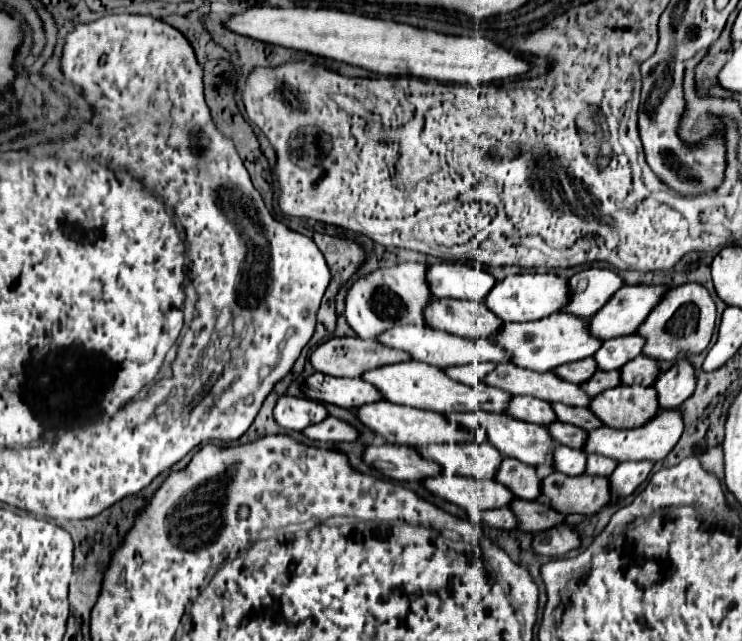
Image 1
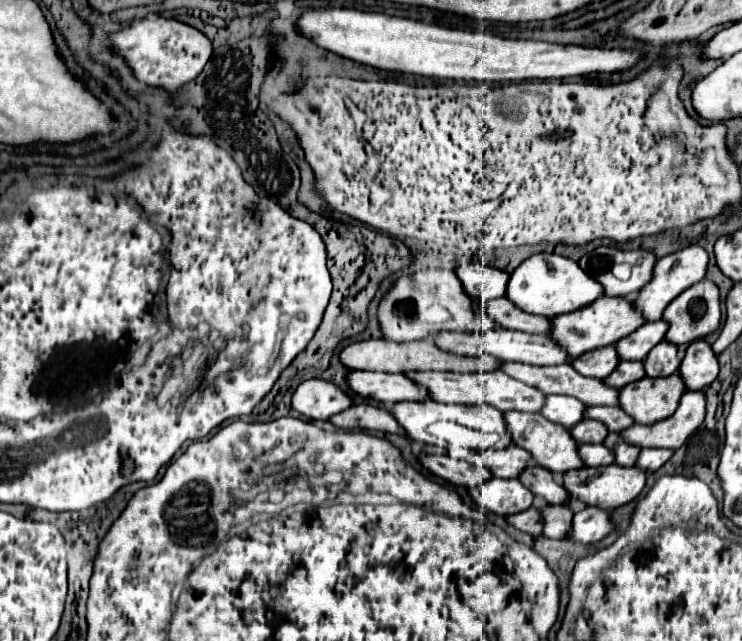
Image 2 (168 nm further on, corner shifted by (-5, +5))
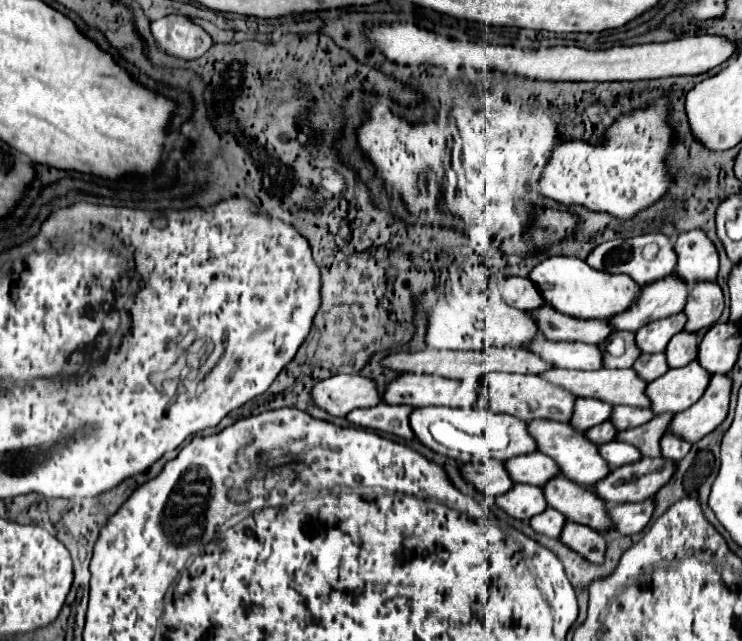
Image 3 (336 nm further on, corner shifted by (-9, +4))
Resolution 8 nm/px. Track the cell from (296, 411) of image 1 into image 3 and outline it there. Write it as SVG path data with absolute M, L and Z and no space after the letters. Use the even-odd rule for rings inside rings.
M332 375L310 391L312 403L334 417L346 417L352 409L380 403L376 383L362 375Z

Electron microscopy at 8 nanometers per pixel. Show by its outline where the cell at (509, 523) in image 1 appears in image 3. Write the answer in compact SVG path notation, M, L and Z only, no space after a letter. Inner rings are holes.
M548 507L540 515L534 515L528 523L536 533L542 533L542 535L548 535L548 537L558 537L564 523L566 523L566 517L560 511Z

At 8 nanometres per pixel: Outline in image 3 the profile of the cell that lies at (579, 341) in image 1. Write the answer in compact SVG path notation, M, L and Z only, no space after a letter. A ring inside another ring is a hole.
M668 275L660 281L654 281L640 289L640 299L636 299L636 307L628 307L624 315L616 315L616 319L608 319L616 331L632 331L636 333L644 323L652 319L664 319L668 315L680 313L684 309L688 295L686 283L682 283L676 275Z

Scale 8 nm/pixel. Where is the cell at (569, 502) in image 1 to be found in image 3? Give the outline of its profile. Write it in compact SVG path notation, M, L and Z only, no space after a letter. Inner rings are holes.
M644 457L636 463L610 471L604 479L600 479L600 483L594 485L594 489L608 505L638 503L654 497L656 491L674 475L674 469L676 465L668 459Z

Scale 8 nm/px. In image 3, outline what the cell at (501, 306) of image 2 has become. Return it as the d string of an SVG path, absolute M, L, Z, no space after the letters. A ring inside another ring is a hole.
M538 307L536 311L526 311L536 319L540 333L550 341L582 341L600 343L612 335L612 327L604 321L584 321L562 315L552 307Z

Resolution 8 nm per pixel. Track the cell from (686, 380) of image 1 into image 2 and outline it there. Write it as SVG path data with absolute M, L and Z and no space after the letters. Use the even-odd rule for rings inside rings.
M696 340L686 350L680 376L684 378L688 390L704 390L716 380L718 370L718 354L706 340Z

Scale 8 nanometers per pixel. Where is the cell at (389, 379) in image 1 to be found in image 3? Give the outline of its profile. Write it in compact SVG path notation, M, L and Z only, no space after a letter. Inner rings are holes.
M488 373L484 377L484 387L478 395L478 407L488 407L496 413L516 415L522 421L530 419L556 419L556 421L570 421L574 395L562 387L556 387L538 375L514 375L514 373Z

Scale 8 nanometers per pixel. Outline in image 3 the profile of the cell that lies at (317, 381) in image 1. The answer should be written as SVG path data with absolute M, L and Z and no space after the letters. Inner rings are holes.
M402 373L386 385L384 401L390 405L448 405L448 407L474 407L478 399L478 383L472 387L462 381L444 379L438 375L412 375Z

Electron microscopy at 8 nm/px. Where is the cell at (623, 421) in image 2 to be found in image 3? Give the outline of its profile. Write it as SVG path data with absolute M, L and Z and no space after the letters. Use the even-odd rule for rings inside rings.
M614 407L610 421L614 423L614 427L618 431L624 429L632 429L632 427L640 427L646 421L650 421L654 415L650 409L642 409L642 407Z

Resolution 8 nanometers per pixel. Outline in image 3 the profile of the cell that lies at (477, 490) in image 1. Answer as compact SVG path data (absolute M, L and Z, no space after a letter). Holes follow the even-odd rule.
M514 483L510 491L496 497L496 505L502 511L506 511L510 517L522 521L528 521L532 515L538 515L548 507L540 487L522 485L522 483Z

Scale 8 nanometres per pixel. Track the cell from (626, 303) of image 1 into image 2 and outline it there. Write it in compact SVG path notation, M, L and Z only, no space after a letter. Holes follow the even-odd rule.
M686 246L682 250L676 250L664 258L658 260L656 268L654 268L654 276L652 276L652 282L648 282L648 286L644 286L638 296L634 298L634 306L644 314L644 318L648 322L656 320L656 318L662 318L662 312L664 308L680 294L684 292L688 286L700 282L704 276L706 276L706 268L708 268L708 254L702 246Z

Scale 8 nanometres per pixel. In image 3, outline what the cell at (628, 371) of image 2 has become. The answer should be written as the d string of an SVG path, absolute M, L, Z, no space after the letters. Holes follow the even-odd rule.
M654 353L654 355L640 355L638 361L632 367L636 371L636 375L640 375L640 379L644 379L646 383L658 379L660 375L664 375L668 371L666 365L666 355L664 353Z

